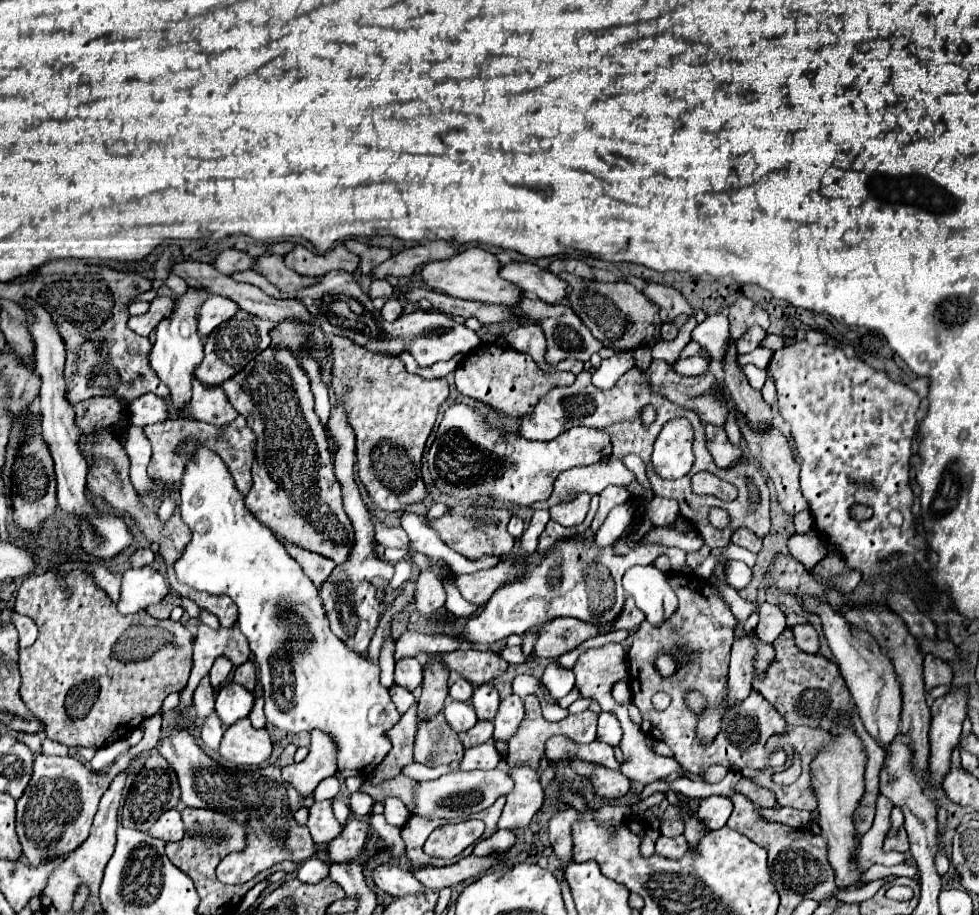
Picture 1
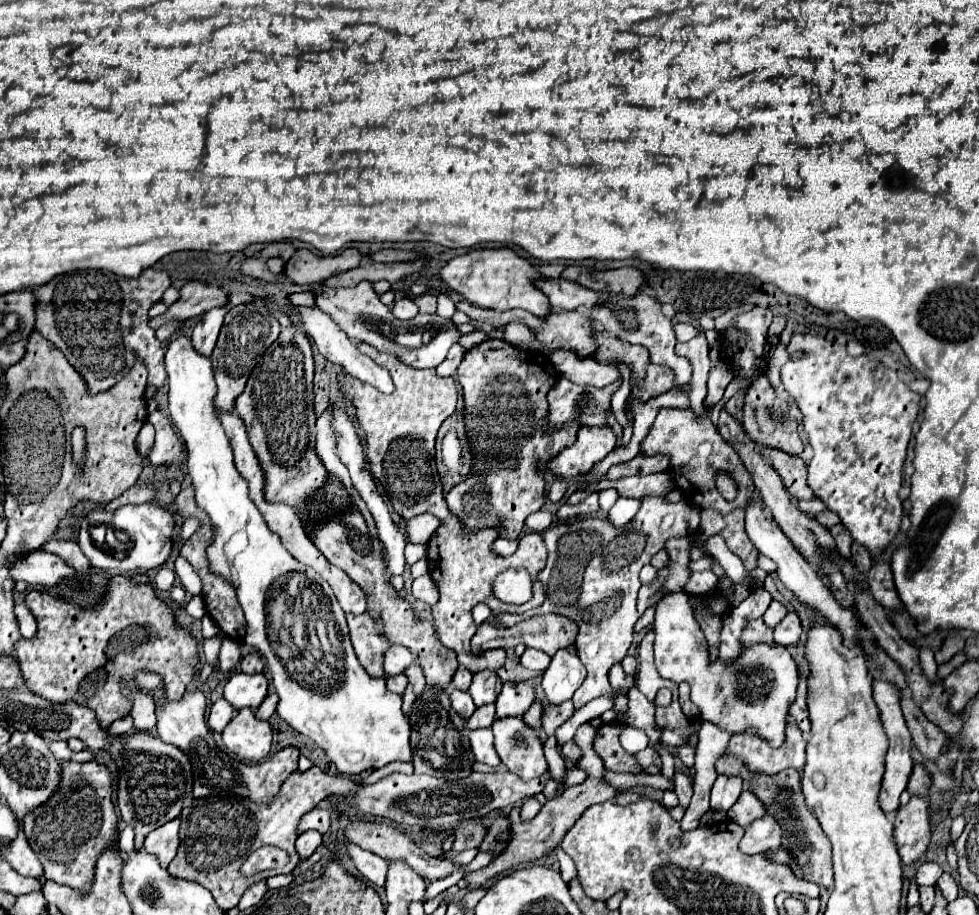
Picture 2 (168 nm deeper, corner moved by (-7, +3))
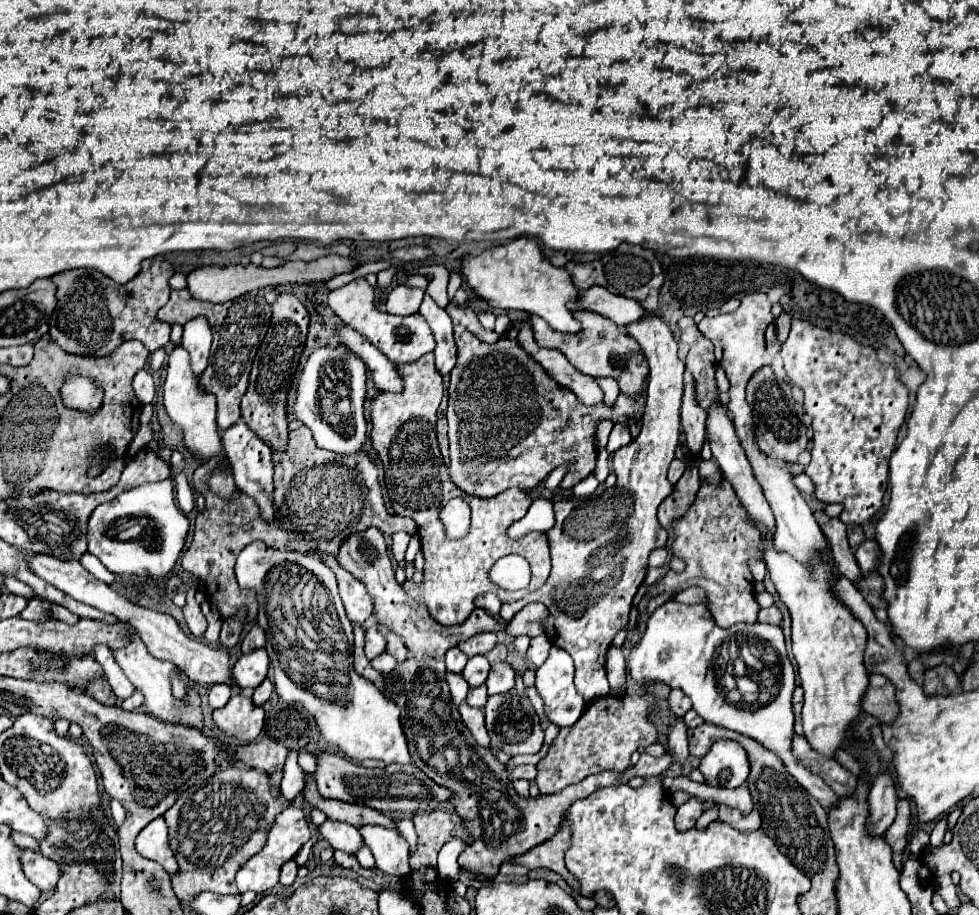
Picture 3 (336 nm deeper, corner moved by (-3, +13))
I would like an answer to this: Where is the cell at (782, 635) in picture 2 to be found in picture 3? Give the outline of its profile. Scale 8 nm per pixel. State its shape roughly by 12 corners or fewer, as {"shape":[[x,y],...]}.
{"shape":[[777,607],[761,609],[759,621],[779,625],[783,619]]}

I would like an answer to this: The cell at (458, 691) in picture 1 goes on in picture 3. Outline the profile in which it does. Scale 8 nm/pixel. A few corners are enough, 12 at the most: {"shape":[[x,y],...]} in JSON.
{"shape":[[457,647],[445,655],[447,671],[461,673],[467,665],[467,655]]}

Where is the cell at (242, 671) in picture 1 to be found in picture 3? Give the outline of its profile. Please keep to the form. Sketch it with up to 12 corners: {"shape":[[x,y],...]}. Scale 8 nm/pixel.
{"shape":[[253,625],[243,639],[243,653],[265,645],[265,633]]}

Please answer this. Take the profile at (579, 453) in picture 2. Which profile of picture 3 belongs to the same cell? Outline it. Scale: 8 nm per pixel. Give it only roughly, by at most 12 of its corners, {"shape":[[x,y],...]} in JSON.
{"shape":[[609,419],[597,423],[595,445],[603,449],[607,445],[607,435],[613,429]]}

